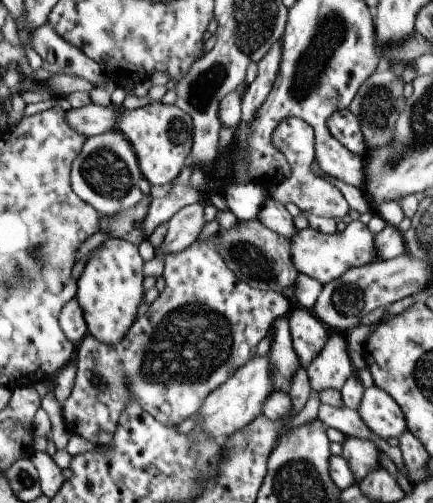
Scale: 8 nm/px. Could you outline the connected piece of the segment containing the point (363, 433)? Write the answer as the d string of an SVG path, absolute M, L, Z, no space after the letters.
M320 403L317 408L316 418L324 427L333 427L344 436L356 436L360 439L369 439L373 444L376 444L377 449L382 452L388 447L386 440L374 435L362 421L359 420L356 410L348 409L346 406L333 407Z

